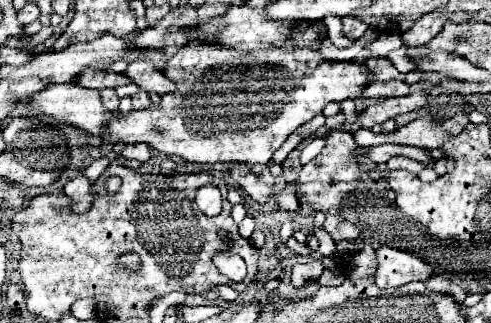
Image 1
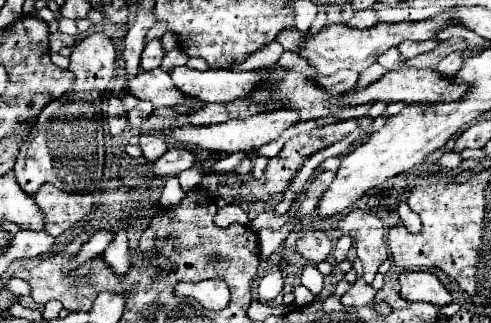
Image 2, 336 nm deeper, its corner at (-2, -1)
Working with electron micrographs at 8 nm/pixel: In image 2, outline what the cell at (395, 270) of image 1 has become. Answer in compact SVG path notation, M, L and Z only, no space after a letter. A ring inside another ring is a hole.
M403 272L399 274L401 298L409 302L429 302L445 306L451 302L451 294L431 272Z

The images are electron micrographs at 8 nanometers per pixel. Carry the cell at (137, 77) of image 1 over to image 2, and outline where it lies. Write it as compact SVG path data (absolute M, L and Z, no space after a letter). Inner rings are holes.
M177 66L171 72L175 86L191 98L203 102L233 102L247 96L255 82L261 80L257 72L229 72L229 70L209 68L205 71L191 70L187 66Z

